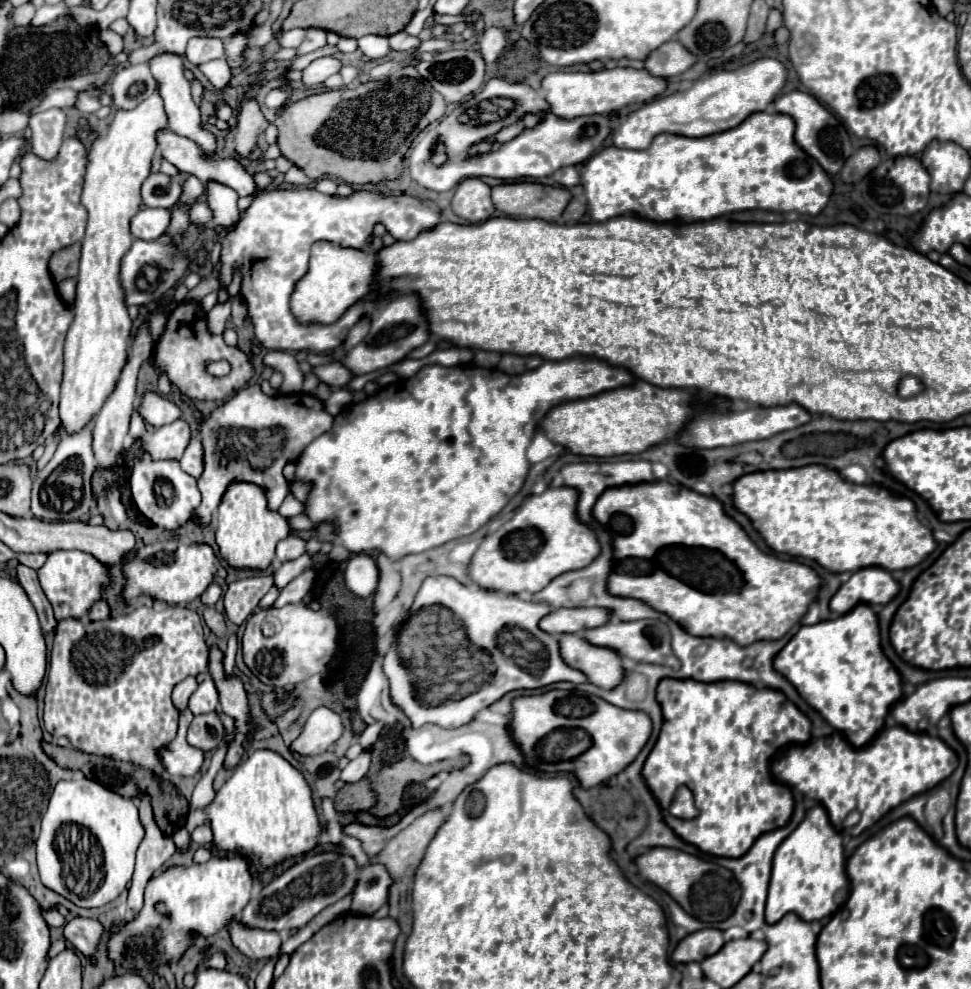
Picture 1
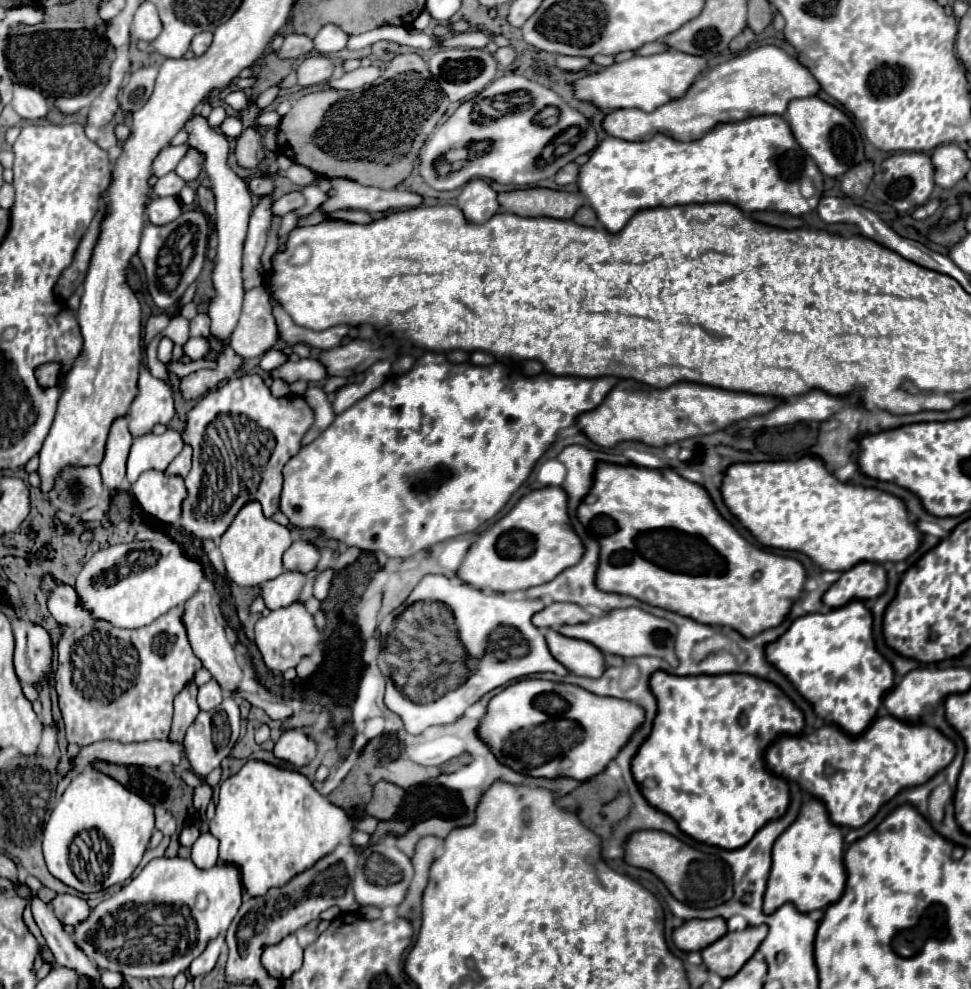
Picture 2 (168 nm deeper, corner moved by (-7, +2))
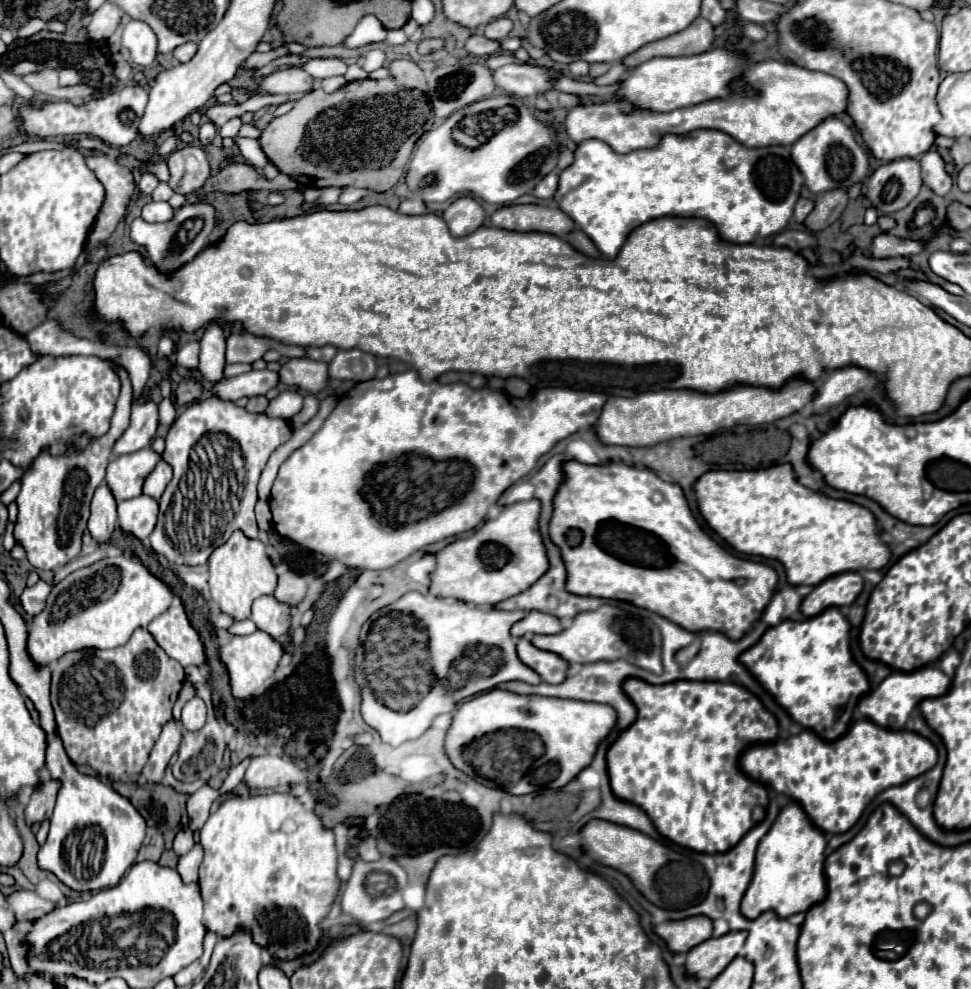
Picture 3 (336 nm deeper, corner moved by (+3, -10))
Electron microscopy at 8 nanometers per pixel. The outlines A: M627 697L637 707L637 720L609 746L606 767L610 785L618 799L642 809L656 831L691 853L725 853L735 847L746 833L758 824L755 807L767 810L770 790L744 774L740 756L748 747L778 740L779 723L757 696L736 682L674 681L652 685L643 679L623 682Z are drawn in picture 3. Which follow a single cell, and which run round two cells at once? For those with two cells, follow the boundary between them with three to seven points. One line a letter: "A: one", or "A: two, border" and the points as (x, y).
A: one

